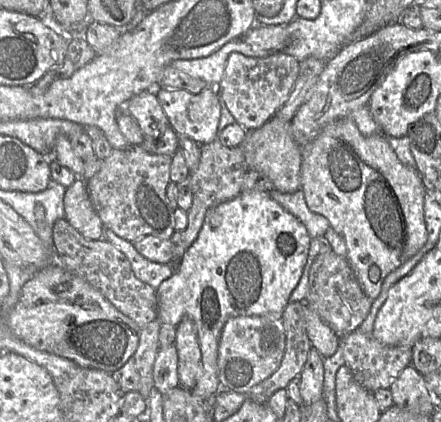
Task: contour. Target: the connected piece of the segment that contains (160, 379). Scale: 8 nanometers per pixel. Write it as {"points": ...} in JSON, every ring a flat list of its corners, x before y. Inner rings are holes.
{"points":[[175,345,159,348,153,365,154,386,160,394,180,385,178,377,178,355]]}

